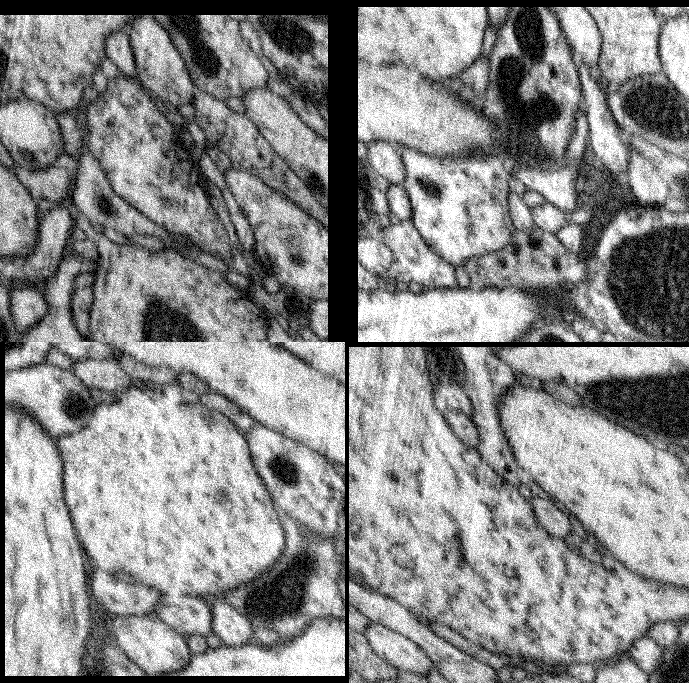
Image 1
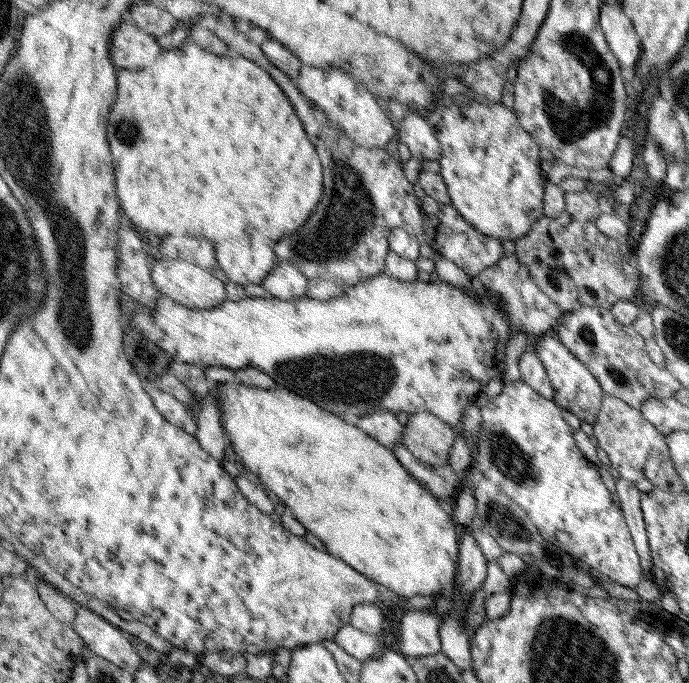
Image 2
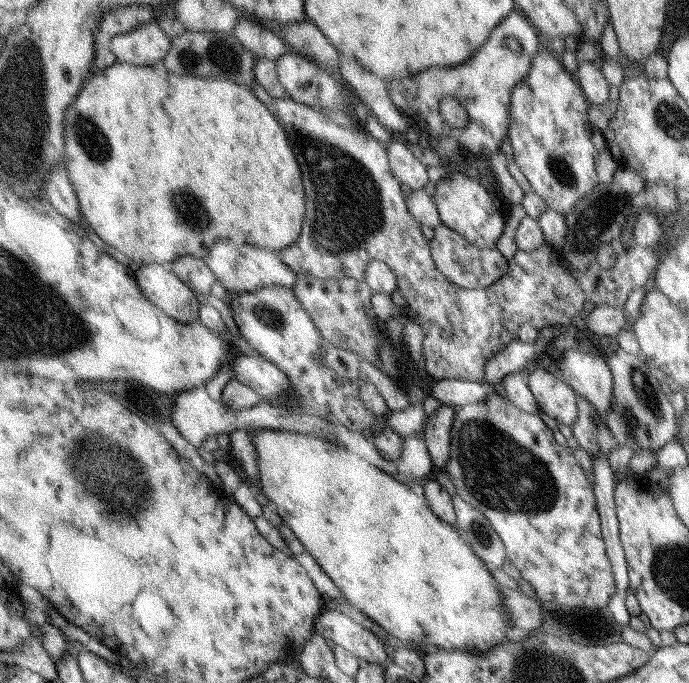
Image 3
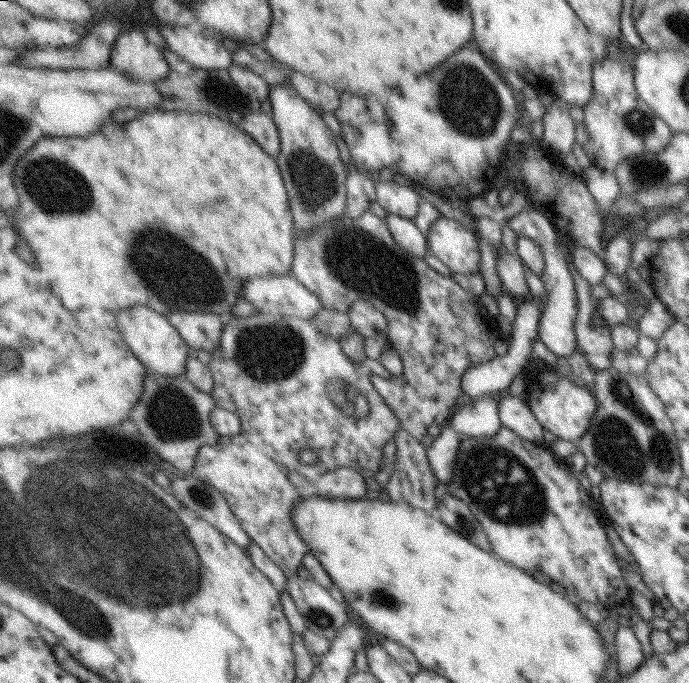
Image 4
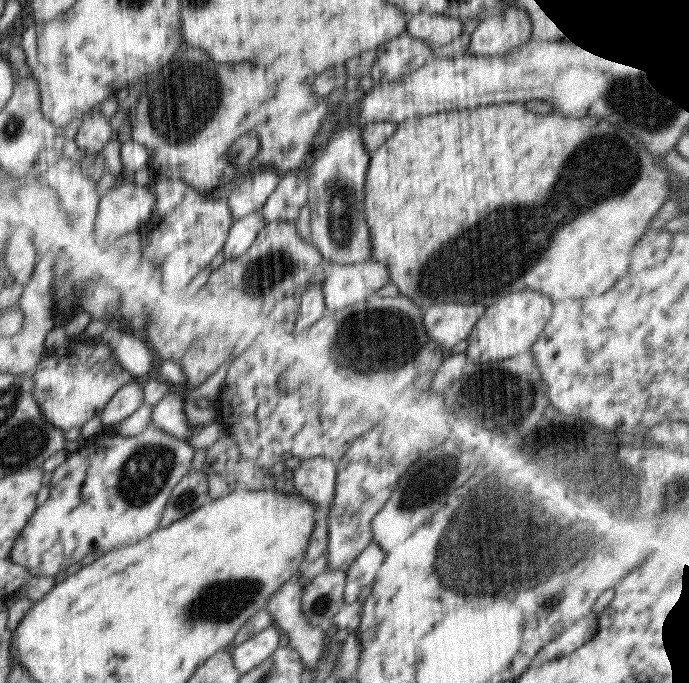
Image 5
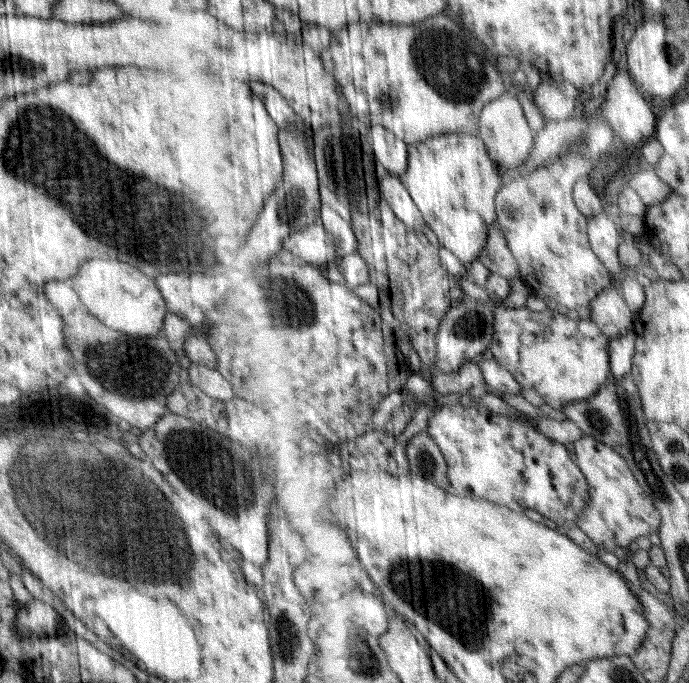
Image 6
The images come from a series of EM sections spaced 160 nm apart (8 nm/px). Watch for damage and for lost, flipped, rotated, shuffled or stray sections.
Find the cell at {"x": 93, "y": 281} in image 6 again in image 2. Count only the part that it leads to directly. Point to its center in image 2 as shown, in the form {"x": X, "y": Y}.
{"x": 196, "y": 288}

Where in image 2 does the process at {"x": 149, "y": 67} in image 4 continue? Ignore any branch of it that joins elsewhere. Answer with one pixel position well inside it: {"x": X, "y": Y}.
{"x": 132, "y": 48}

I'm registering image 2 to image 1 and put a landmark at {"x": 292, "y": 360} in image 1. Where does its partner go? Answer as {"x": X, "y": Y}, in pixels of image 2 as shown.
{"x": 341, "y": 13}

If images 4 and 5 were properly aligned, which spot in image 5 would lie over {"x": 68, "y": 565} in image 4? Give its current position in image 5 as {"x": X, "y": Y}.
{"x": 573, "y": 537}

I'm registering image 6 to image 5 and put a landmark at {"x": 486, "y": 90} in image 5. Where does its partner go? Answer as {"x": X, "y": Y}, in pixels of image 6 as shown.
{"x": 163, "y": 63}

